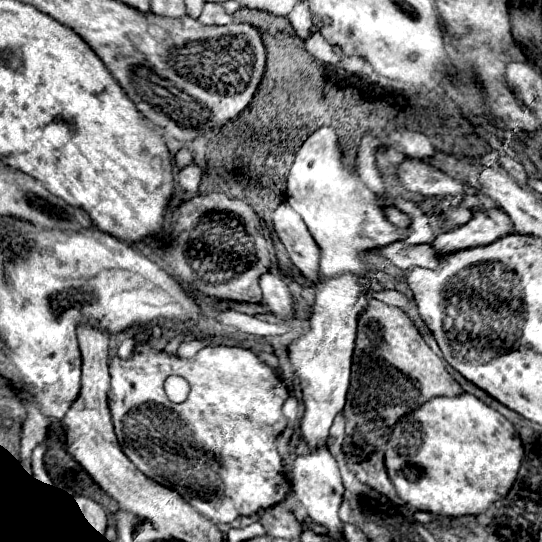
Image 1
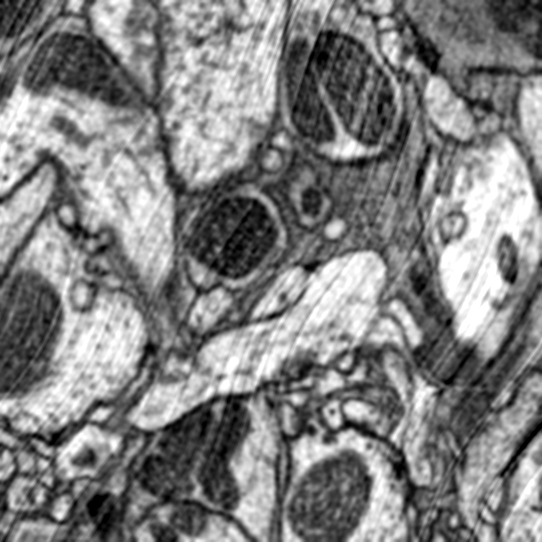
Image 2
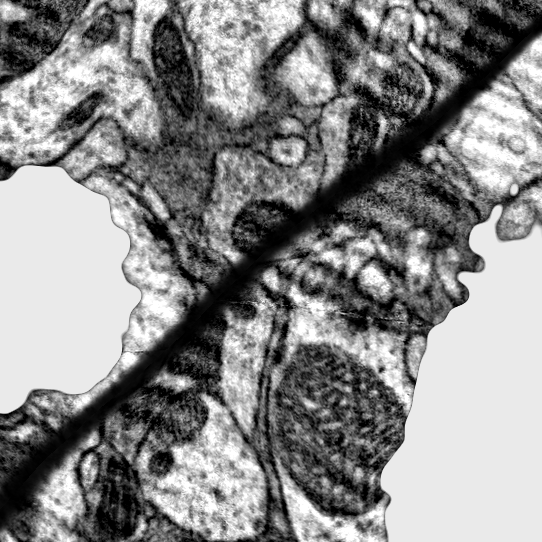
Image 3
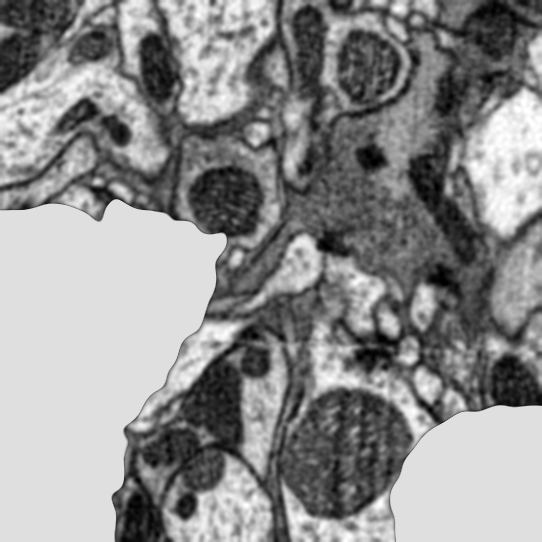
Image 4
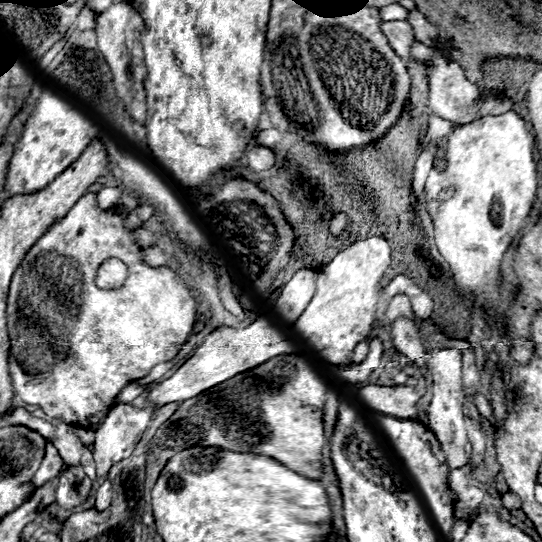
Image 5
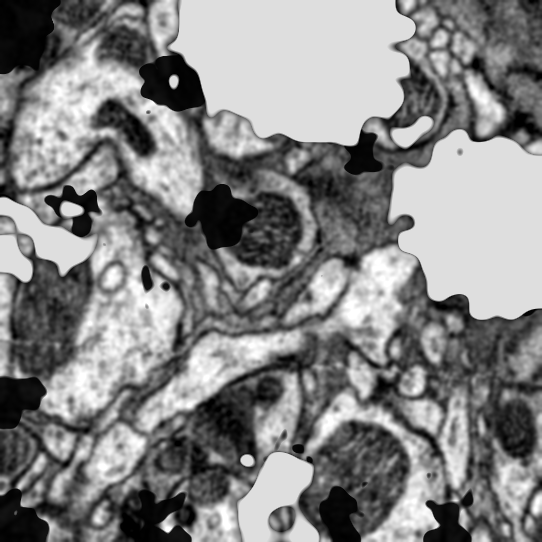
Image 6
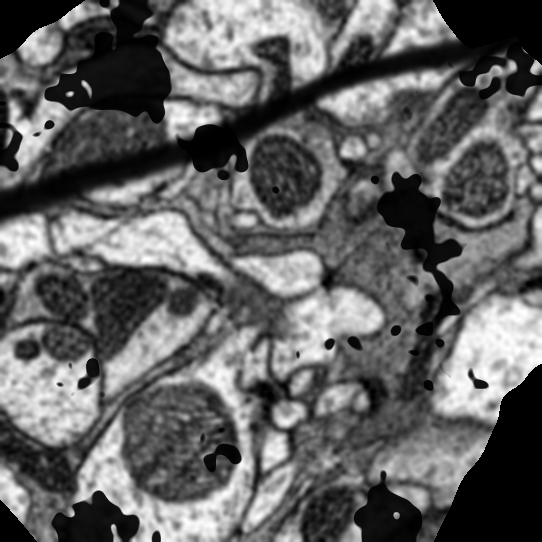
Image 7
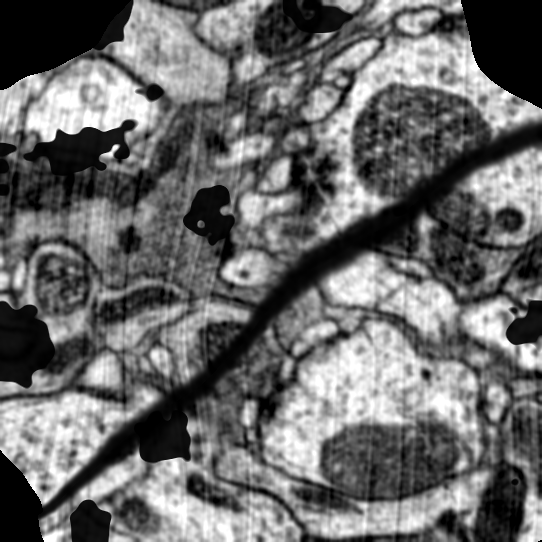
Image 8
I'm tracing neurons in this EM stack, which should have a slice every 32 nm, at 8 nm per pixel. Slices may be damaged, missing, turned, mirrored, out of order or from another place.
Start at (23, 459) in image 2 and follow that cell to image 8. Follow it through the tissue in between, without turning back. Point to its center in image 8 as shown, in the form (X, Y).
(497, 394)

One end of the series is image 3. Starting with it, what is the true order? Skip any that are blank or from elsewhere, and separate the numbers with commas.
3, 8, 4, 7, 6, 1, 5, 2

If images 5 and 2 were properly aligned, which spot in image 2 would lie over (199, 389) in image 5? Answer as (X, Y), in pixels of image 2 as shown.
(165, 421)

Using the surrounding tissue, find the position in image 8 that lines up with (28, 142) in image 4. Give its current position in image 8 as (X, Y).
(250, 521)

